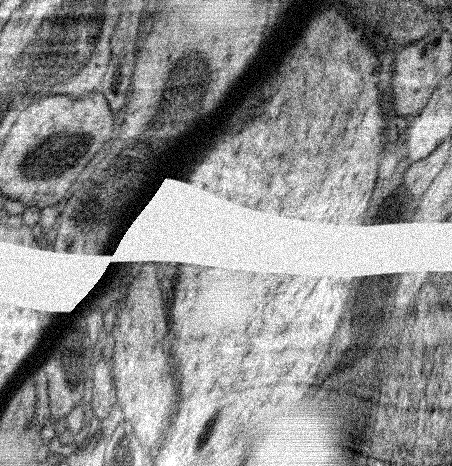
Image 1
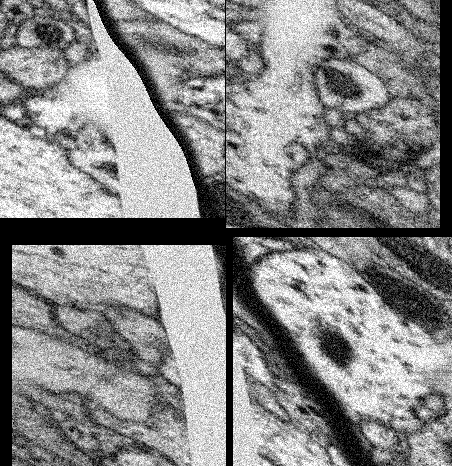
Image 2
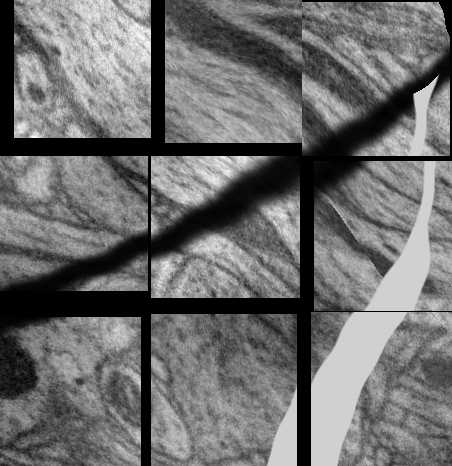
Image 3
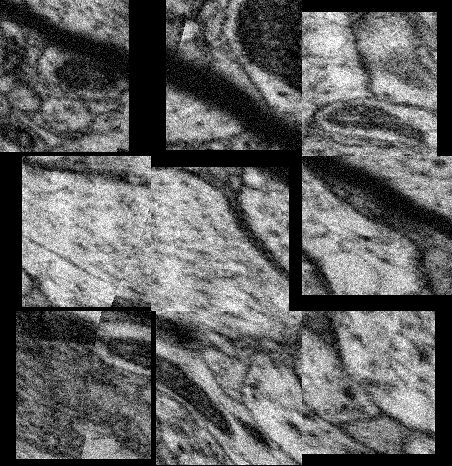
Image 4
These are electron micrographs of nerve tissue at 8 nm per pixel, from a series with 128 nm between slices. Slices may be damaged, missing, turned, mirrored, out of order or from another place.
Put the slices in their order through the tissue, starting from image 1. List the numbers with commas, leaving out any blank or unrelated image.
1, 4, 3, 2

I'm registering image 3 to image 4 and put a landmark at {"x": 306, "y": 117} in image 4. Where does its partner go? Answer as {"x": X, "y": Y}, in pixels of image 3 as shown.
{"x": 112, "y": 370}

